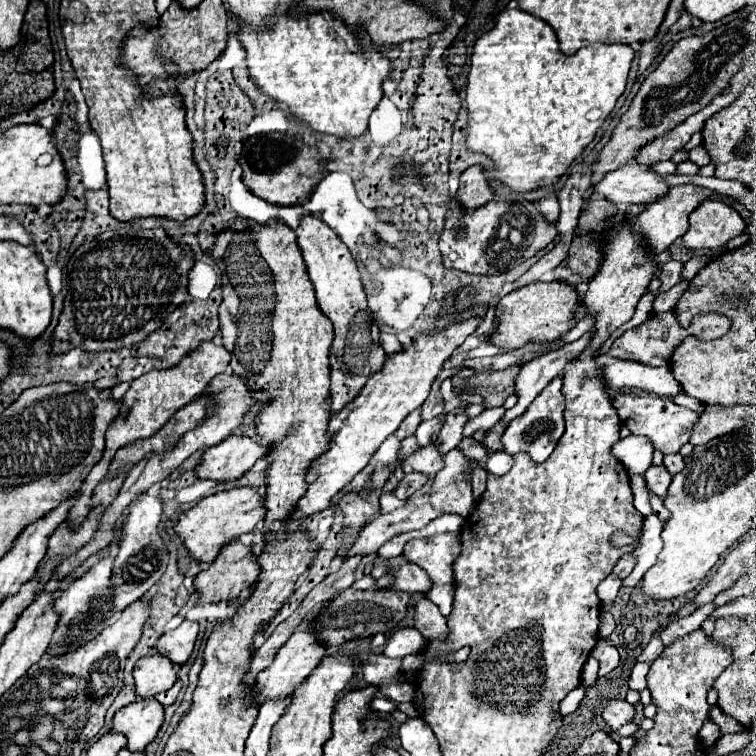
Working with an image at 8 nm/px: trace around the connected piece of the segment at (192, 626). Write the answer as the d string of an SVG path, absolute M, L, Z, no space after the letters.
M184 620L178 628L166 630L160 636L160 640L156 644L156 650L162 656L170 658L174 664L184 664L194 650L196 638L198 638L198 624L190 622L190 620Z

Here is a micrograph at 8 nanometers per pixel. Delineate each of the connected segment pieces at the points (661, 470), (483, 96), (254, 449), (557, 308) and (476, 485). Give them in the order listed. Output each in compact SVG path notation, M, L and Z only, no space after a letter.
M650 466L644 474L644 480L646 480L646 486L650 492L654 492L656 496L664 496L668 486L670 486L670 480L672 480L672 474L664 468L664 466Z
M506 8L496 16L494 28L488 30L484 36L480 36L474 44L474 52L472 52L472 68L468 74L468 86L466 86L466 108L468 108L468 148L472 152L482 152L486 156L490 156L496 164L496 180L508 184L512 190L516 192L524 192L524 190L534 190L538 186L550 186L556 182L556 178L560 178L566 168L582 154L582 150L594 140L596 130L602 126L602 122L608 117L610 112L616 105L616 100L622 96L624 88L626 88L626 78L630 72L630 62L634 58L634 50L628 44L602 44L598 42L596 46L588 46L588 48L580 48L576 54L568 56L564 52L560 52L558 48L558 38L556 32L548 26L548 22L522 12L520 8Z
M228 436L208 448L196 468L200 480L234 480L248 472L256 460L264 458L268 448L248 436Z
M534 282L506 294L496 304L498 328L490 340L502 350L514 350L526 342L552 342L564 336L576 324L576 312L584 308L576 288L568 282Z
M476 464L474 470L470 472L470 484L472 484L472 492L474 492L474 498L476 498L476 500L480 500L480 496L482 496L484 490L486 490L486 476L488 476L488 472L486 472L486 468L480 466L480 464Z

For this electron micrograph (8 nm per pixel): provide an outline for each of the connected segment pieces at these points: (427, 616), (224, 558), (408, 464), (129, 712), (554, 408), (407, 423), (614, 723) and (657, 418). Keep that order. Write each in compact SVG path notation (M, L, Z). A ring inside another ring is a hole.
M422 594L422 598L414 604L414 626L424 638L442 638L446 636L446 618L440 616L438 606Z
M234 540L206 570L196 574L198 604L238 598L242 590L248 590L256 582L258 572L260 566L252 560L252 550Z
M426 446L420 450L414 450L408 458L402 460L406 470L418 470L422 474L436 474L440 470L440 452L436 446Z
M140 700L120 708L114 714L112 730L120 732L128 740L128 750L144 750L158 734L164 722L164 708L156 700Z
M562 376L554 378L534 400L532 404L528 406L528 410L514 418L502 432L500 436L500 442L502 442L502 450L508 452L508 454L518 454L518 452L526 452L530 454L530 458L534 462L544 462L554 446L558 444L562 432L564 432L564 406L566 406L566 400L564 400L564 394L562 394Z
M412 412L412 414L400 424L400 428L396 430L394 436L396 436L398 440L404 440L406 436L412 436L412 434L416 432L418 424L420 424L420 412Z
M612 700L612 702L608 704L608 708L604 708L602 716L604 716L604 722L616 732L616 730L620 730L624 724L628 724L628 722L634 720L634 716L636 716L636 706L628 704L626 700Z
M614 394L612 400L614 408L618 410L620 422L636 436L648 436L656 450L662 454L674 454L680 450L682 444L690 440L690 430L694 422L698 420L698 414L674 404L670 398L658 398L658 396L634 396L634 394Z

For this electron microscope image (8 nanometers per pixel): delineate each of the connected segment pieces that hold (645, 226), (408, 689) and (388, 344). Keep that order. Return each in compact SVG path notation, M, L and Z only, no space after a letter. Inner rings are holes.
M694 184L672 186L664 198L648 204L638 216L634 230L640 230L646 236L646 244L654 254L664 252L676 238L684 236L688 216L694 210L694 190Z
M362 652L360 654L364 662L364 678L368 684L380 686L382 694L394 702L412 702L412 684L408 682L398 682L400 674L400 660L398 658L388 658L384 654L374 654L374 652Z
M382 332L382 334L380 334L380 342L382 342L382 346L384 346L386 354L398 352L398 350L402 348L402 344L400 344L400 342L398 342L398 338L396 338L396 334L386 334L386 332Z

